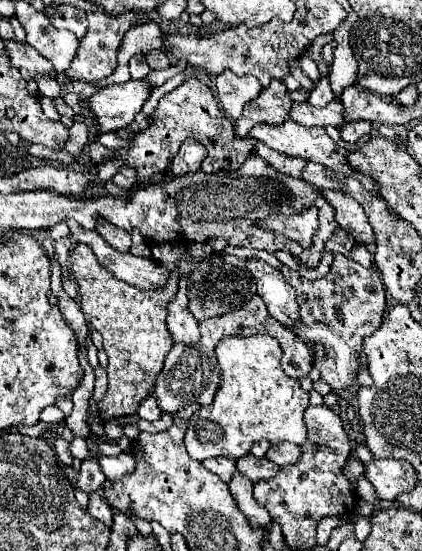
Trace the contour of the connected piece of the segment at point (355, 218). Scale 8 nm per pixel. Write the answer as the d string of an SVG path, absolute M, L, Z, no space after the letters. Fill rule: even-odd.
M317 187L317 191L331 203L331 207L335 209L335 221L349 233L355 237L355 241L361 243L373 243L373 229L369 225L369 219L365 217L365 211L361 209L361 205L355 199L349 197L341 197L341 193L337 191L327 191L323 187Z

